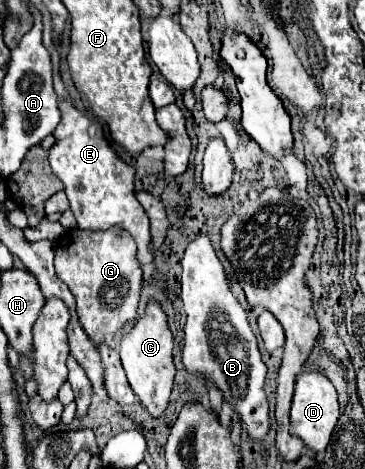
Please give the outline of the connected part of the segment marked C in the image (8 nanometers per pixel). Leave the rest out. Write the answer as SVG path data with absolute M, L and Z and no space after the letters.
M159 302L147 304L147 314L119 342L119 352L121 352L121 364L125 368L133 392L139 396L141 404L147 408L151 416L155 418L161 416L169 404L175 364L173 364L173 334L167 326L167 316Z

